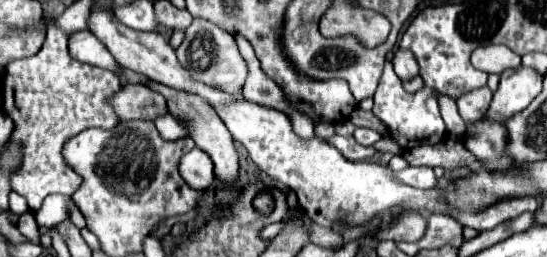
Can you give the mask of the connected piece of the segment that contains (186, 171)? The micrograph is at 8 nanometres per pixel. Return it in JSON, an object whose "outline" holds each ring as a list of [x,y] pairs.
{"outline":[[[193,148],[185,156],[181,156],[179,174],[195,190],[205,190],[213,182],[213,162],[203,150]]]}

